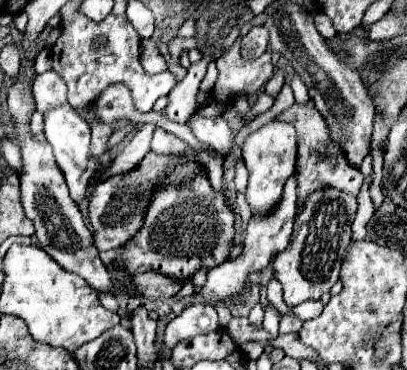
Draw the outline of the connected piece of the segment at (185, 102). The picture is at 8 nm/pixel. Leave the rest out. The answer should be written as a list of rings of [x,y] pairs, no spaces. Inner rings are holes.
[[[207,43],[207,51],[203,53],[203,59],[199,63],[193,63],[185,75],[185,79],[181,83],[177,83],[177,87],[173,87],[173,91],[169,93],[169,105],[165,109],[165,117],[177,123],[185,123],[195,111],[197,111],[197,91],[199,91],[199,83],[205,77],[205,69],[207,63],[211,61],[211,43]]]

